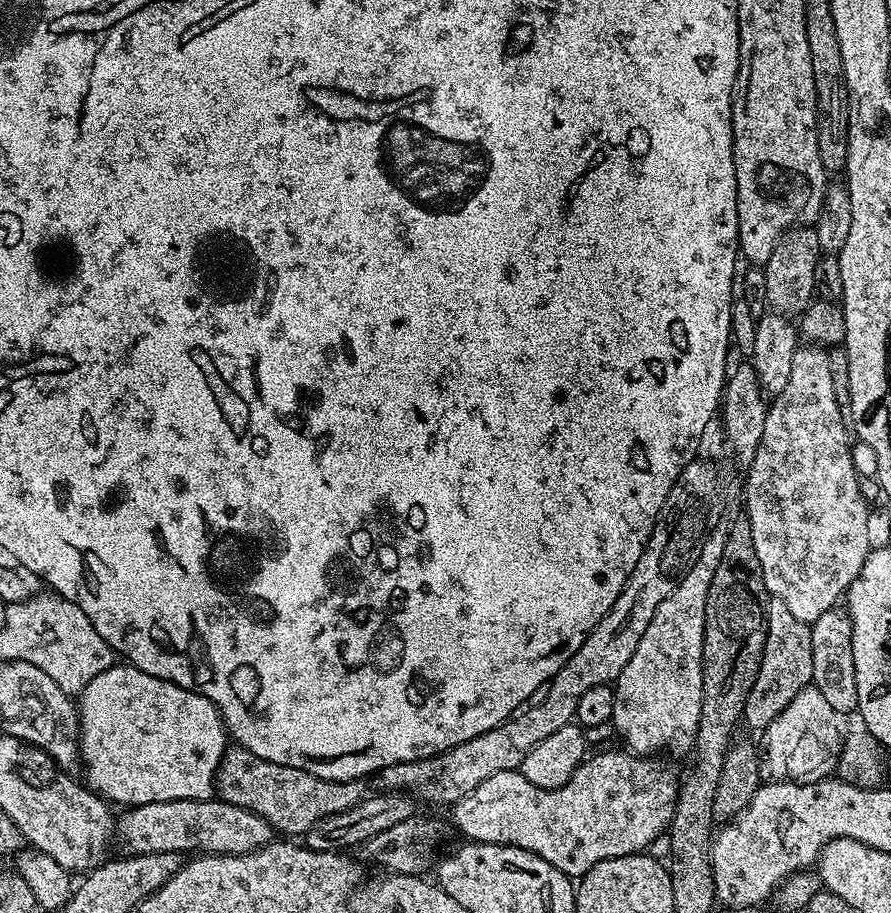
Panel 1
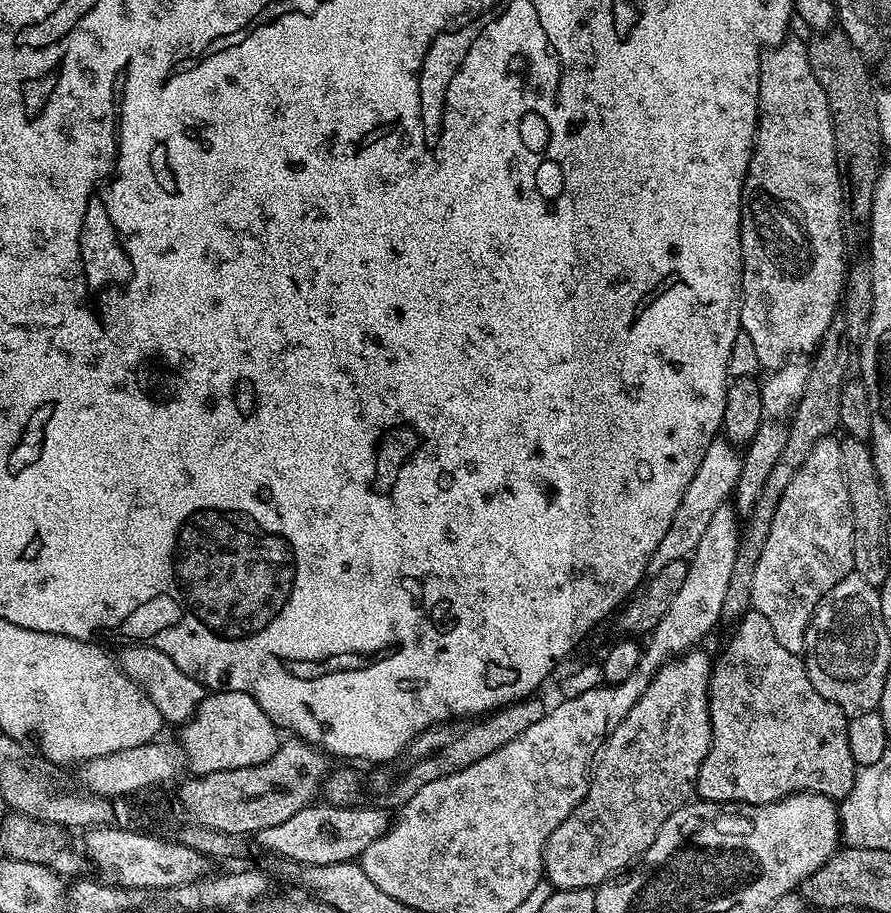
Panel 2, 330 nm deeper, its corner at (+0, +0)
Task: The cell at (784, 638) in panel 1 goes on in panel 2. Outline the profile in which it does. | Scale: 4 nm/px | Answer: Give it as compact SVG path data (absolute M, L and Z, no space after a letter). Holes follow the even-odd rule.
M749 610L733 628L736 629L724 653L712 662L708 683L712 741L698 770L695 795L701 801L721 806L769 804L794 792L817 792L834 801L843 801L850 794L858 771L847 734L850 718L834 706L834 702L822 698L818 690L814 690L803 659L778 642L770 621L763 614Z

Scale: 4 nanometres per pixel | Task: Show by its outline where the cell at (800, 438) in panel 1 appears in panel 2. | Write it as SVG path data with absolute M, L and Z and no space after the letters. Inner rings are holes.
M835 435L824 436L814 446L814 450L810 450L810 454L806 458L806 462L802 462L798 474L794 474L794 478L790 478L790 486L786 486L786 494L782 494L782 502L778 502L778 506L774 510L774 518L770 522L770 534L766 534L762 558L758 558L758 566L754 566L752 608L758 614L763 614L770 621L770 627L774 629L774 635L778 637L778 642L782 642L782 646L786 646L786 650L797 654L803 653L804 643L806 642L806 630L810 626L814 610L822 602L822 598L826 594L830 594L830 590L834 590L834 586L838 586L838 582L842 582L842 578L853 575L853 538L854 526L852 525L852 511L850 510L850 494L846 490L846 482L842 478L842 450L840 449L840 440Z

